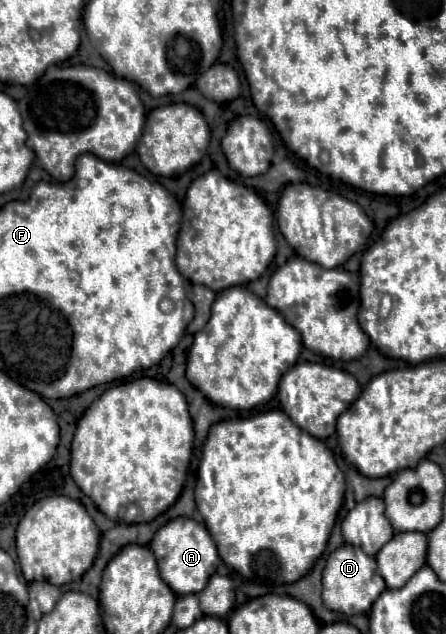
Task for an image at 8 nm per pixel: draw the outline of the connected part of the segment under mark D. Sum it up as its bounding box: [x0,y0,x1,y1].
[322,545,386,615]

